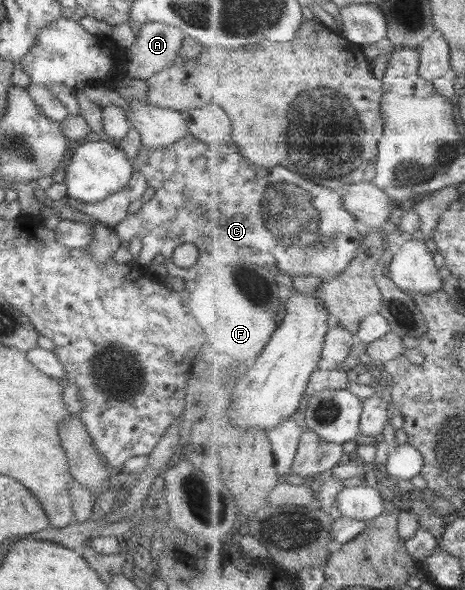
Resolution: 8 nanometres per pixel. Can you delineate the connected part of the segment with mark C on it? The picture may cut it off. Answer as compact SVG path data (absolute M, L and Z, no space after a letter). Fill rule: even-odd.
M190 134L183 136L181 139L182 140L178 140L178 142L174 142L174 144L170 144L170 146L166 148L152 149L142 145L137 151L138 154L136 154L134 162L131 163L133 172L141 174L145 178L147 186L155 190L153 197L147 202L148 212L146 212L146 206L143 206L144 212L138 210L132 214L126 215L118 224L112 227L121 241L125 240L129 242L129 240L134 237L141 240L142 247L134 264L151 269L154 265L154 256L156 256L156 254L162 254L168 279L178 286L190 286L200 275L205 273L206 269L211 269L212 267L220 268L223 264L230 266L246 262L267 268L272 274L286 273L291 278L297 276L313 276L324 281L344 272L346 267L350 264L350 260L354 260L354 256L356 256L356 252L358 252L358 246L360 246L360 240L362 240L364 233L367 231L360 226L355 216L343 207L341 194L336 189L316 184L315 181L302 176L300 173L288 170L288 168L282 168L282 166L264 168L254 164L242 155L239 155L235 144L232 146L206 146ZM182 243L192 243L199 252L197 261L191 268L183 269L177 267L171 260L173 250Z

